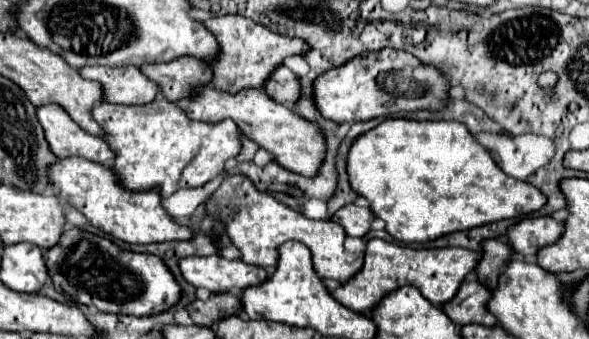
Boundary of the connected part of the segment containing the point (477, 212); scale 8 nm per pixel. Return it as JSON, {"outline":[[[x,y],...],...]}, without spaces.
{"outline":[[[387,119],[375,129],[363,133],[349,151],[351,187],[371,203],[375,217],[387,223],[387,231],[401,243],[427,243],[455,231],[489,225],[501,219],[513,219],[539,211],[547,197],[531,183],[503,173],[491,153],[475,141],[469,129],[457,121],[409,121]]]}

